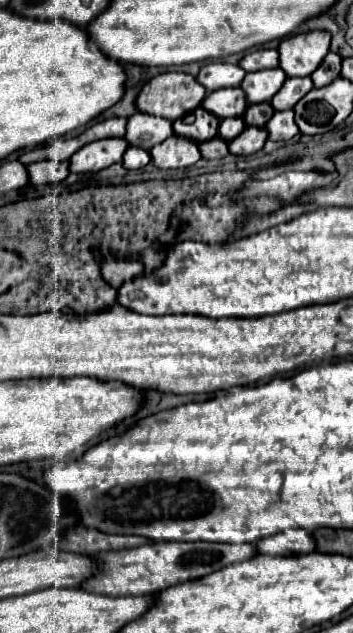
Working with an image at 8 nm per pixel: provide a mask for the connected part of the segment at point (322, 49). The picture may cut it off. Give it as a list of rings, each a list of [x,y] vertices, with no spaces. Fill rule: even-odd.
[[[307,30],[279,42],[279,66],[287,76],[311,76],[329,52],[331,34]]]

